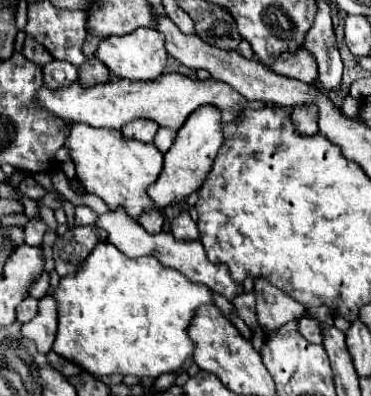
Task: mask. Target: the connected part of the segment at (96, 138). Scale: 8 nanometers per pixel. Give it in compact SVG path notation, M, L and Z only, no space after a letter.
M71 124L65 146L71 150L69 154L77 168L79 182L87 192L103 198L111 210L123 206L133 220L139 220L141 214L157 208L147 194L147 188L159 178L163 170L163 152L159 152L155 144L123 138L119 130L91 128L89 124Z

